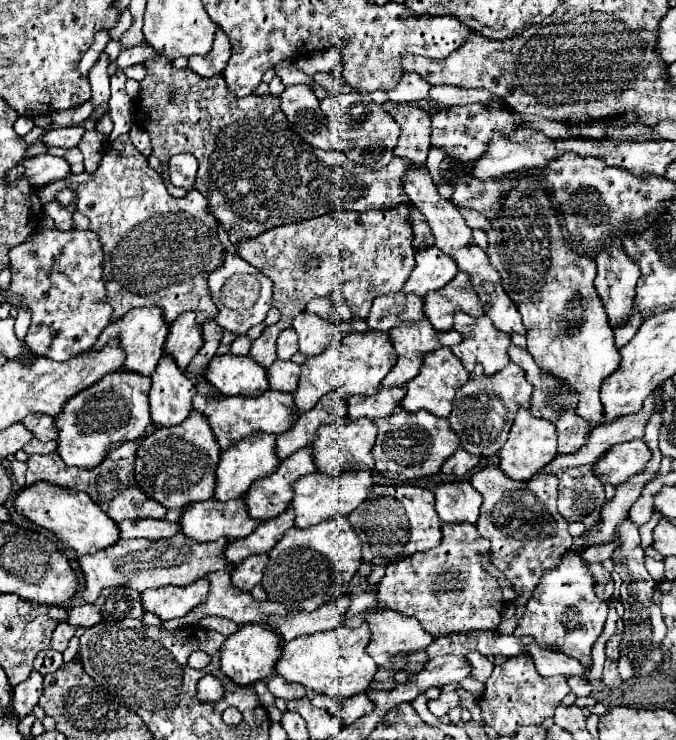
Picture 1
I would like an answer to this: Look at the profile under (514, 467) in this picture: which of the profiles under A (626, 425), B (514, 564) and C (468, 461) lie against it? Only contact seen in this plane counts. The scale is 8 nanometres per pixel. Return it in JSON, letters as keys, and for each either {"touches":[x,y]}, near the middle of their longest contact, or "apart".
{"A":{"touches":[549,462]},"B":{"touches":[516,479]},"C":"apart"}

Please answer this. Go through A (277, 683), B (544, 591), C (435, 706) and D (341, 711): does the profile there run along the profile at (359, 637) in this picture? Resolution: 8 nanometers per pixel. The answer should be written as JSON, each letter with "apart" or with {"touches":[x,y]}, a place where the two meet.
{"A":{"touches":[292,682]},"B":"apart","C":"apart","D":{"touches":[340,698]}}

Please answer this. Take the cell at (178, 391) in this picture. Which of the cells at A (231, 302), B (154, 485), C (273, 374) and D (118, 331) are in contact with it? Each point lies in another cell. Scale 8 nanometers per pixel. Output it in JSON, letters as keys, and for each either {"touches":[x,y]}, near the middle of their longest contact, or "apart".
{"A":"apart","B":{"touches":[175,425]},"C":"apart","D":{"touches":[156,365]}}

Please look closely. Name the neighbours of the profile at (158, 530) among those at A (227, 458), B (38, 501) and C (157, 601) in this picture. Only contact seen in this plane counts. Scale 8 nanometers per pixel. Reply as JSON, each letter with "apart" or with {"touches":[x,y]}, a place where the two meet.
{"A":"apart","B":{"touches":[118,530]},"C":"apart"}

